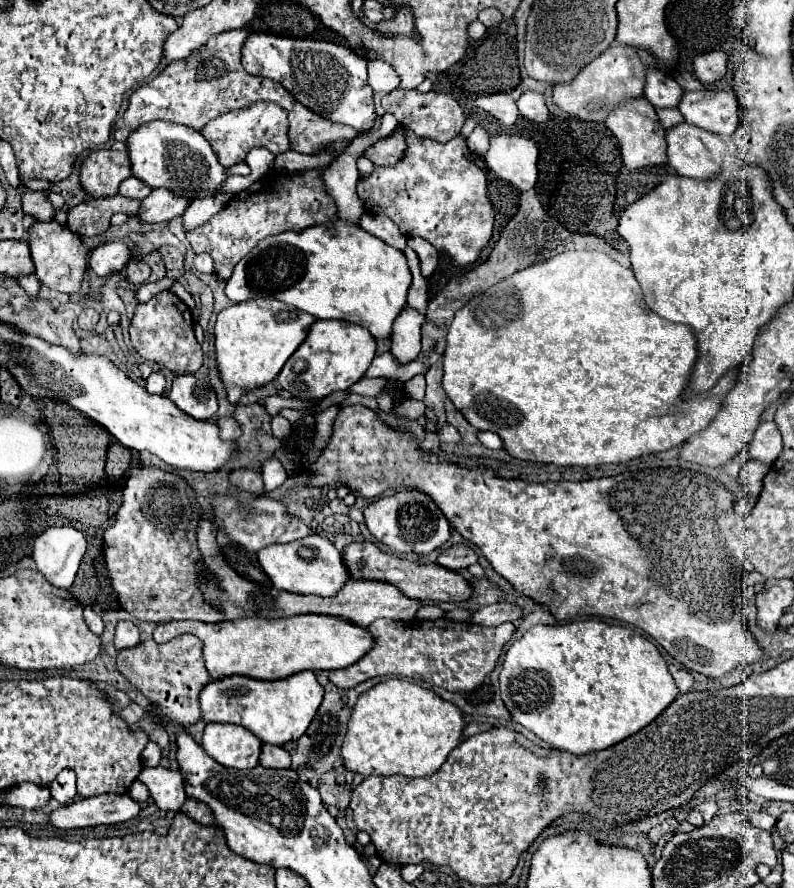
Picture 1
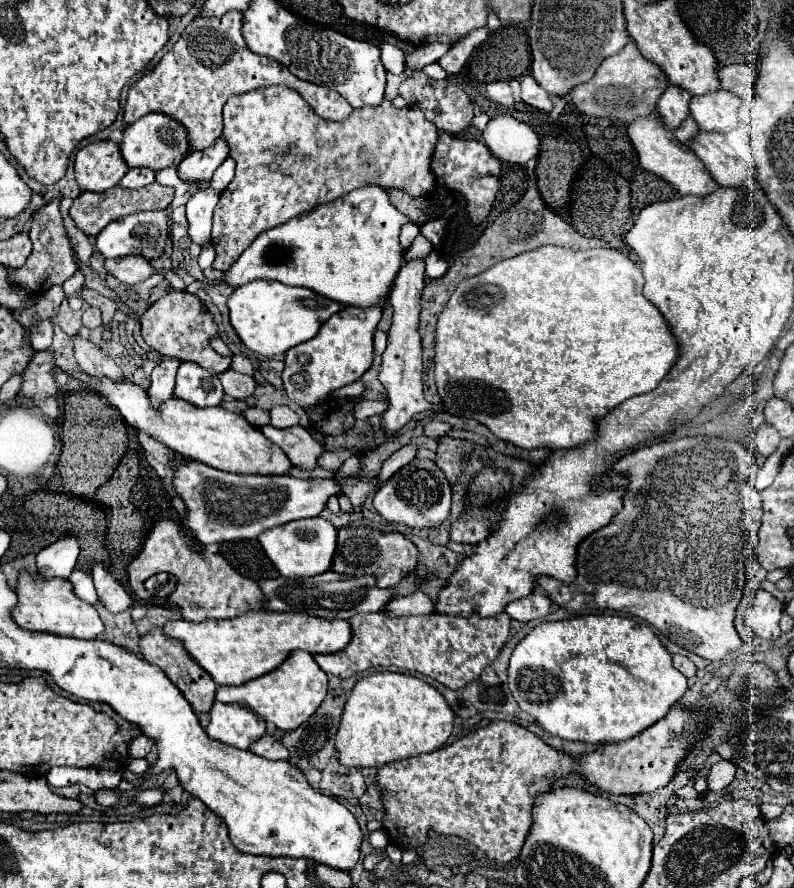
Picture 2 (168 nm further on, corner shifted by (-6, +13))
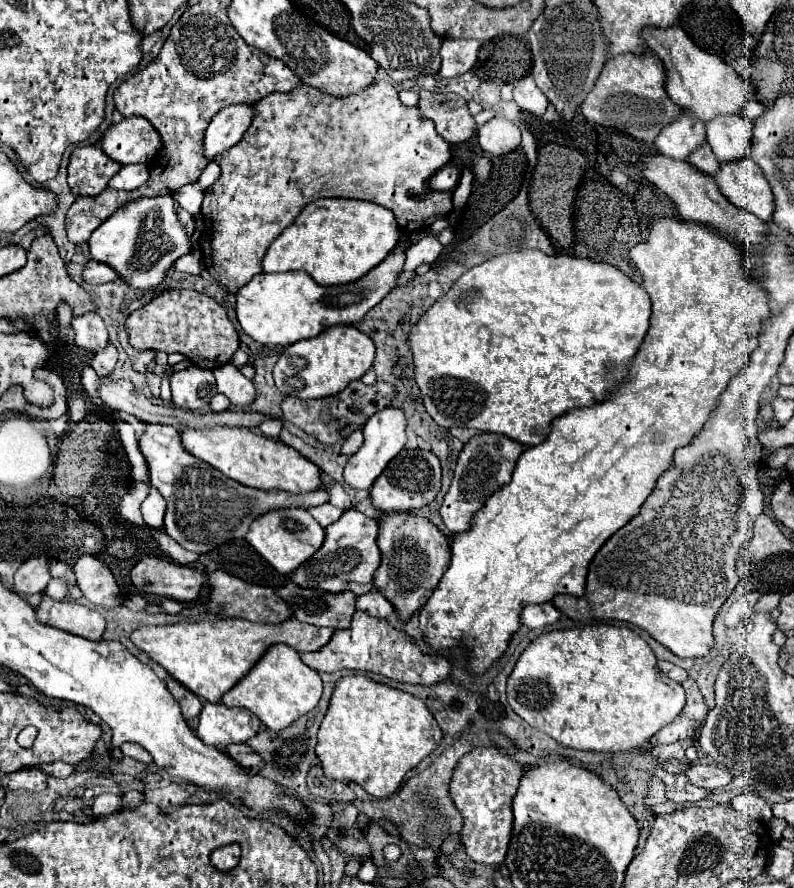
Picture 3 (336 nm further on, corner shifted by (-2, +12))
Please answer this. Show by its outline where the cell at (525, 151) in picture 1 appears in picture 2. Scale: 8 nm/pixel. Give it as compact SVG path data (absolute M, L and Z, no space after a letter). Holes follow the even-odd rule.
M513 116L491 118L483 140L495 158L509 164L527 164L539 154L539 136L535 130Z

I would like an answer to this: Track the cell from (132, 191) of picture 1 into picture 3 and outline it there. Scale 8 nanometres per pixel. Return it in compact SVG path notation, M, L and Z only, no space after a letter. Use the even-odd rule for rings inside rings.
M123 165L121 171L109 181L109 187L133 191L133 189L141 187L147 179L149 179L149 167L147 165Z

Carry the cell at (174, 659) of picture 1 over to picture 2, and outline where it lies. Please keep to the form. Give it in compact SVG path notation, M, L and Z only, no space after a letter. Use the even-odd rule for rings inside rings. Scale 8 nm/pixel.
M153 628L149 634L141 636L141 652L143 652L143 658L155 666L159 666L167 676L169 680L181 690L181 694L187 698L187 702L191 704L191 708L201 714L201 712L209 712L213 702L215 702L215 690L217 690L217 684L207 676L207 672L203 672L203 668L199 668L195 664L195 660L191 660L191 656L187 656L183 652L183 646L181 644L175 644L175 640L165 640L163 636L163 630L161 628Z

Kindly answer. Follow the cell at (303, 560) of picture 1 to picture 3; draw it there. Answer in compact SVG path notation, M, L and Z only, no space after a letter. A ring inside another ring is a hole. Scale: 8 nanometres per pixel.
M279 509L255 519L245 539L279 575L291 575L299 565L303 565L303 561L311 559L311 555L321 549L325 529L311 517L307 509Z

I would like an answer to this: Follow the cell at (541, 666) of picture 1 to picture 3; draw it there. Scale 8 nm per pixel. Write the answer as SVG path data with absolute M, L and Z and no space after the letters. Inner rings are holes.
M585 625L535 637L507 679L511 709L557 743L581 751L629 751L645 745L685 705L685 691L657 667L649 643L629 627Z

